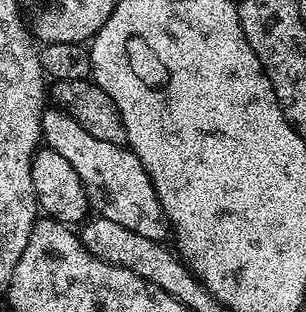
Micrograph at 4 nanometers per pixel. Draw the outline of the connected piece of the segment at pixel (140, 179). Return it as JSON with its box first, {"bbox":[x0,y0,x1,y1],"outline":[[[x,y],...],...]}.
{"bbox":[43,108,169,243],"outline":[[[48,108],[43,115],[43,136],[46,148],[57,151],[81,175],[81,183],[87,192],[90,208],[98,216],[113,219],[129,231],[141,231],[145,239],[160,243],[169,237],[169,222],[163,211],[157,211],[158,199],[153,199],[153,183],[137,155],[130,148],[113,143],[104,143],[101,139],[93,141],[93,135],[81,131],[81,123],[73,119],[62,108]]]}

